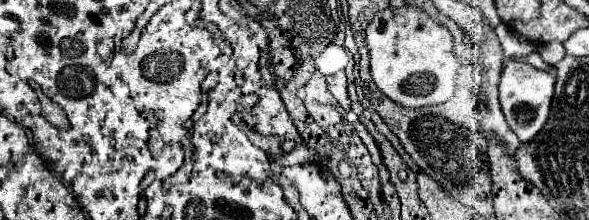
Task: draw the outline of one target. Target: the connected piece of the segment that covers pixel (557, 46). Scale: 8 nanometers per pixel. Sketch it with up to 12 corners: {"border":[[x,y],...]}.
{"border":[[559,41],[539,47],[545,63],[557,65],[565,57]]}

